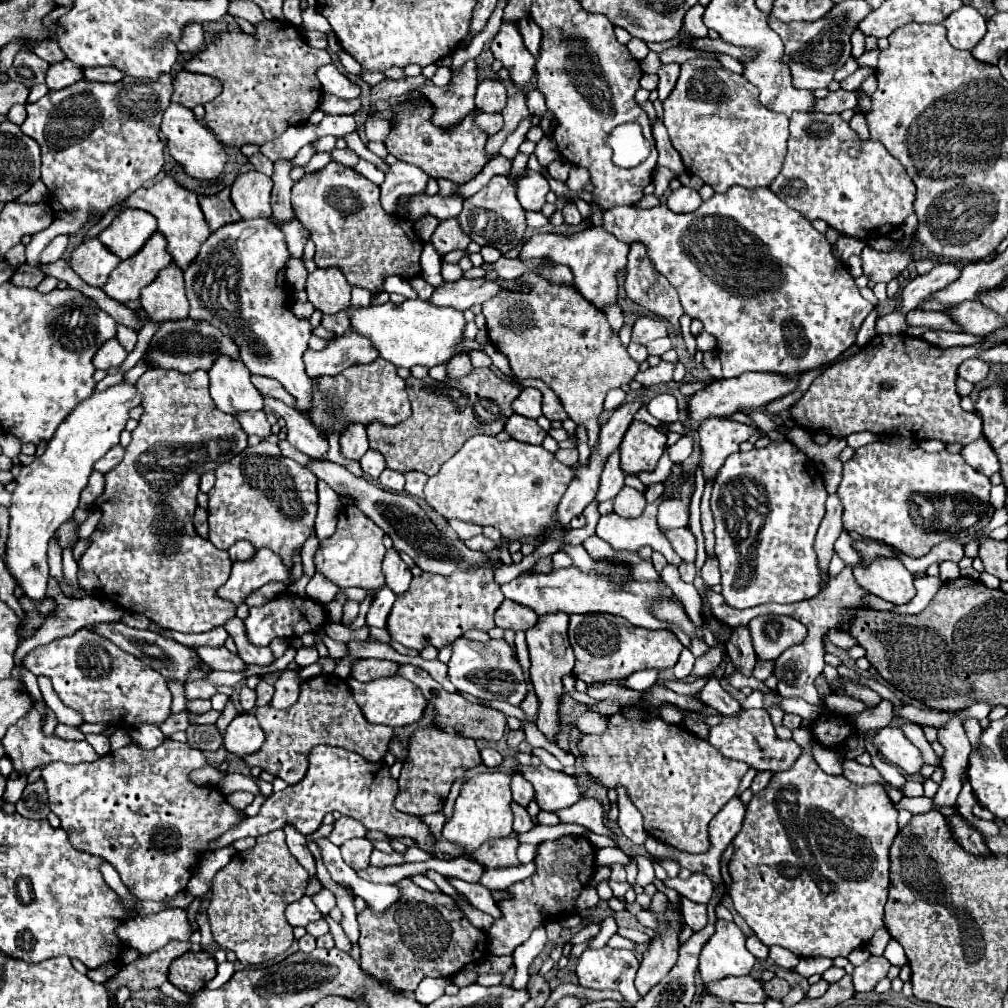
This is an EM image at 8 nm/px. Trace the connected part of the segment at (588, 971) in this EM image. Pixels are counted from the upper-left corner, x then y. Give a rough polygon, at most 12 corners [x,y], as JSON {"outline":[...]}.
{"outline":[[585,949],[581,987],[617,989],[637,1003],[639,961],[629,949]]}

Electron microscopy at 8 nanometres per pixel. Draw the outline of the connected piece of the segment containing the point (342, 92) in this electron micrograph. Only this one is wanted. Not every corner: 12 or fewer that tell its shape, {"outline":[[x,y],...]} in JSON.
{"outline":[[323,65],[317,71],[325,93],[341,99],[355,99],[359,85],[335,67]]}

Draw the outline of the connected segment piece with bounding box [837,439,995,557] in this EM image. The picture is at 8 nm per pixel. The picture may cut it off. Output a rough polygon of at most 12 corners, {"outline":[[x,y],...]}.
{"outline":[[869,443],[843,463],[843,527],[923,557],[915,493],[967,493],[989,525],[989,477],[961,455]]}

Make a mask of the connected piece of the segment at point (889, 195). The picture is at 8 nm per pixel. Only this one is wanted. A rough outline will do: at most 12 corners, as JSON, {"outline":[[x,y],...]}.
{"outline":[[793,113],[773,193],[863,241],[915,183],[841,115]]}

